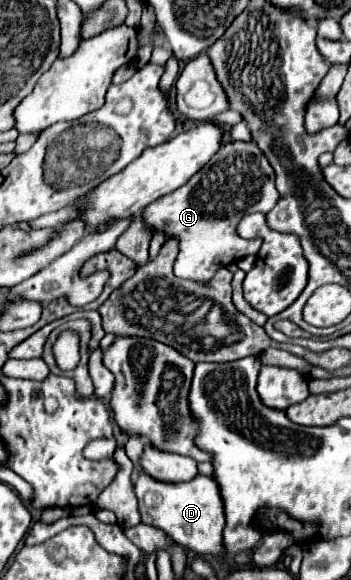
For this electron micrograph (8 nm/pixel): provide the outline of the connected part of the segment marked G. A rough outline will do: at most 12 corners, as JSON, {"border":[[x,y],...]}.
{"border":[[253,142],[223,144],[143,220],[179,238],[175,274],[211,280],[259,252],[235,226],[267,214],[275,174]]}

